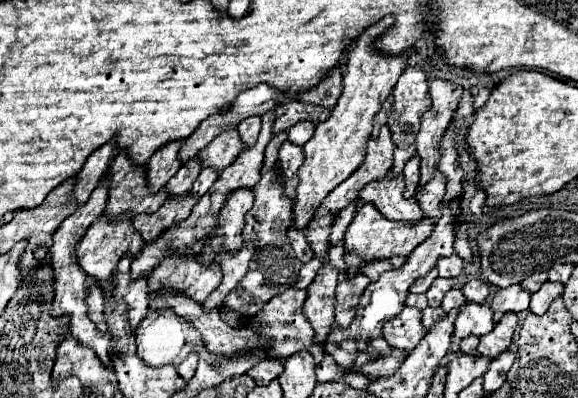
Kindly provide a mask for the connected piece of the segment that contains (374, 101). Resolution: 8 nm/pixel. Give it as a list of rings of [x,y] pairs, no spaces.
[[[383,17],[375,27],[371,25],[349,49],[347,53],[347,75],[343,77],[343,95],[337,101],[331,117],[315,127],[315,135],[303,145],[305,161],[297,171],[297,201],[293,209],[293,225],[297,229],[308,226],[321,201],[339,185],[347,175],[355,173],[363,163],[363,153],[367,149],[367,139],[373,131],[373,119],[379,113],[383,101],[393,91],[399,75],[407,67],[407,53],[385,57],[377,55],[373,49],[373,41],[393,25],[393,17]]]

